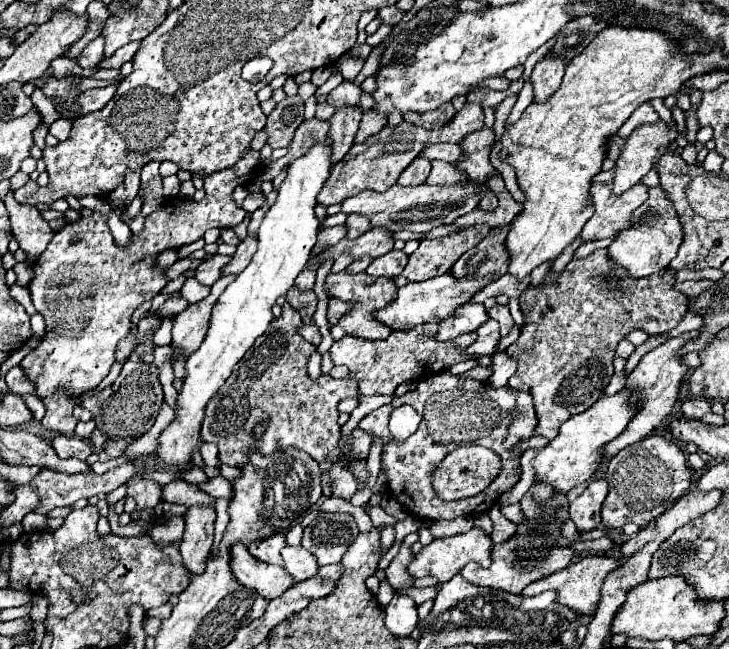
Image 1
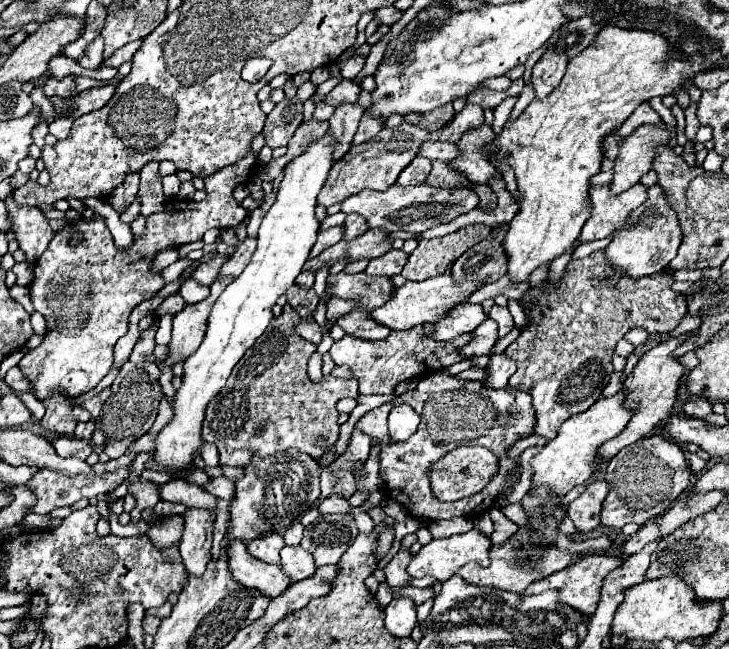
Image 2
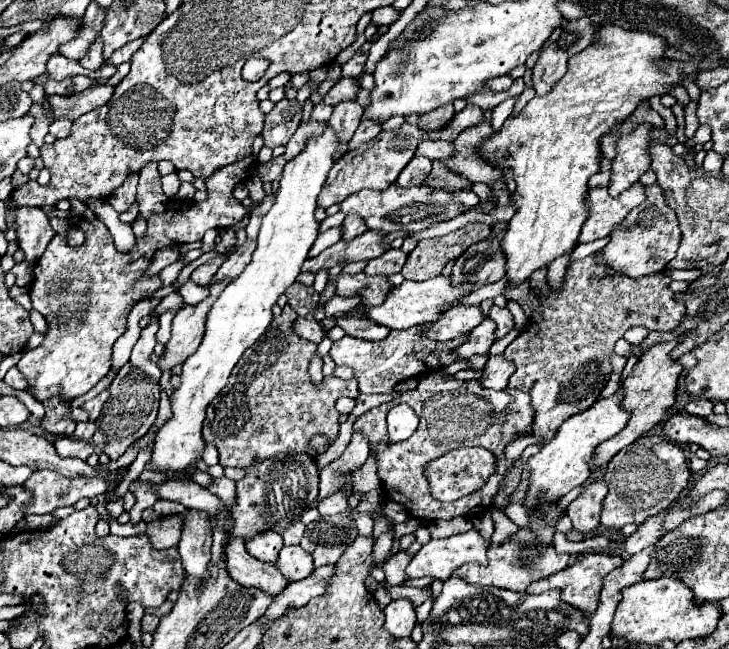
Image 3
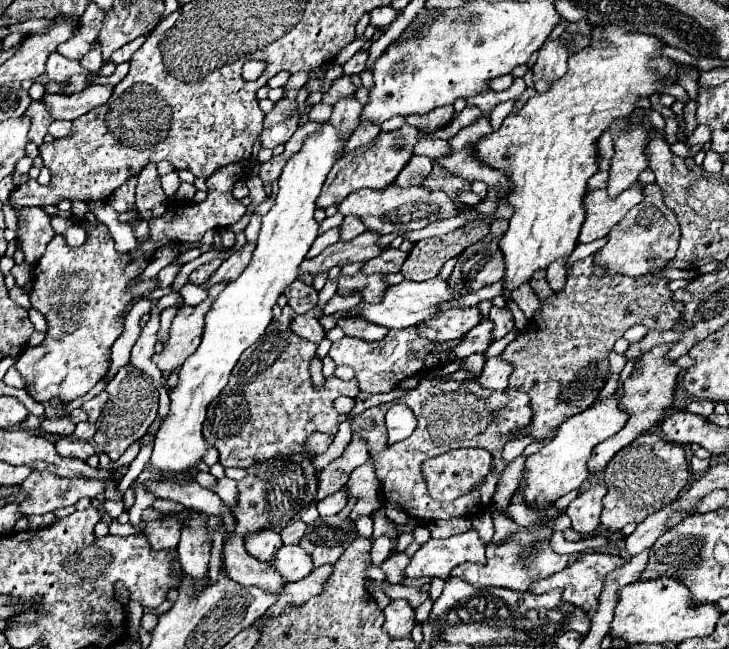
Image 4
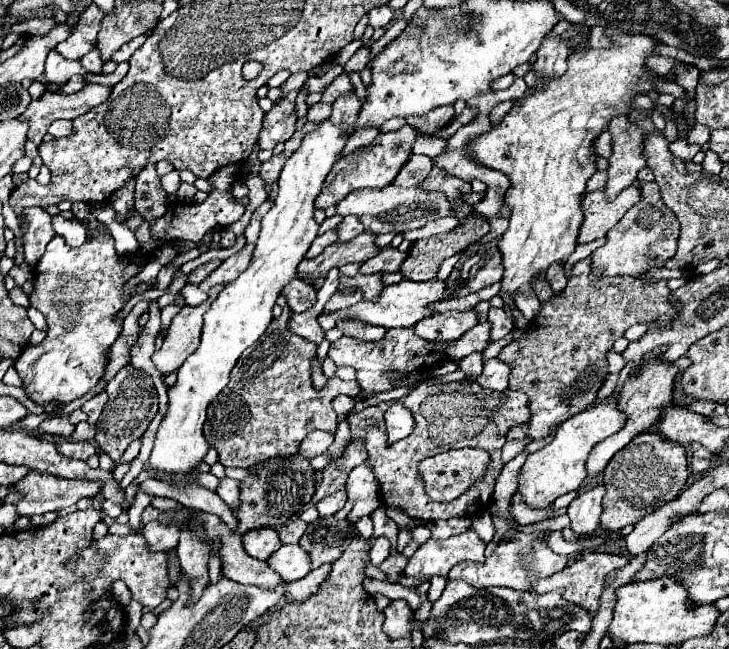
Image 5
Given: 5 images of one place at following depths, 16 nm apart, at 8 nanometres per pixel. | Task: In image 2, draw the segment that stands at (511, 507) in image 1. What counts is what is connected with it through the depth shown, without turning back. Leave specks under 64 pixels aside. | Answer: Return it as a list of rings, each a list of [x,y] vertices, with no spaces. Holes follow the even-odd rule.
[[[508,504],[508,506],[502,508],[502,512],[504,512],[506,518],[516,522],[518,526],[528,526],[530,524],[530,516],[524,512],[522,504]]]

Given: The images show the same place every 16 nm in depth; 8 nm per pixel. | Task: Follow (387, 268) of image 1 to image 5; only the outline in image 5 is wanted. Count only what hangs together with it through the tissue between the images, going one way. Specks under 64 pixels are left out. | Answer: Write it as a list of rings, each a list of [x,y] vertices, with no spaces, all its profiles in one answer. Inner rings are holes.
[[[380,248],[374,258],[368,258],[360,264],[362,274],[376,274],[376,272],[400,272],[406,254],[396,248]]]

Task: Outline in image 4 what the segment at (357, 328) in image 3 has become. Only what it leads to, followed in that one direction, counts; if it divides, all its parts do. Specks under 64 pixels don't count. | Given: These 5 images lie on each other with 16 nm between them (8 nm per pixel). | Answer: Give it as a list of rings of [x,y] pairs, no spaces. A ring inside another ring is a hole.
[[[344,318],[338,322],[338,326],[344,330],[346,336],[352,336],[352,338],[360,338],[360,340],[382,340],[384,334],[388,332],[388,328],[384,326],[374,326],[374,324],[368,324],[364,320],[358,320],[358,318]]]

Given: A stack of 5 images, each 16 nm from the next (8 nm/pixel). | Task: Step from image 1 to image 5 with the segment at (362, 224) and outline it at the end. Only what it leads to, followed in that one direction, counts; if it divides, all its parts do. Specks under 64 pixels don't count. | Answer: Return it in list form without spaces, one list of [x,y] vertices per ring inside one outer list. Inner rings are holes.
[[[344,216],[342,222],[336,226],[336,234],[338,234],[340,242],[352,240],[360,232],[364,232],[364,228],[360,228],[360,220],[356,220],[356,216]]]

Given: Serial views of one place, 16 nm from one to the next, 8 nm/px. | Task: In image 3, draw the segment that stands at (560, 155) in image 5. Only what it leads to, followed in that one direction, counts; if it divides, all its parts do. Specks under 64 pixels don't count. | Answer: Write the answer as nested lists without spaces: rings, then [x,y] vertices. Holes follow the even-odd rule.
[[[604,26],[600,42],[604,46],[588,46],[572,56],[568,72],[548,94],[534,96],[518,116],[508,116],[502,130],[478,146],[478,154],[490,166],[514,172],[516,192],[510,194],[510,202],[516,206],[516,214],[500,242],[506,256],[508,286],[512,288],[528,282],[534,270],[574,250],[588,214],[584,208],[588,178],[598,172],[600,136],[612,124],[626,120],[642,98],[660,96],[668,86],[680,82],[680,74],[698,70],[698,60],[672,60],[668,72],[652,66],[654,60],[664,56],[664,48],[668,46],[654,34]]]

